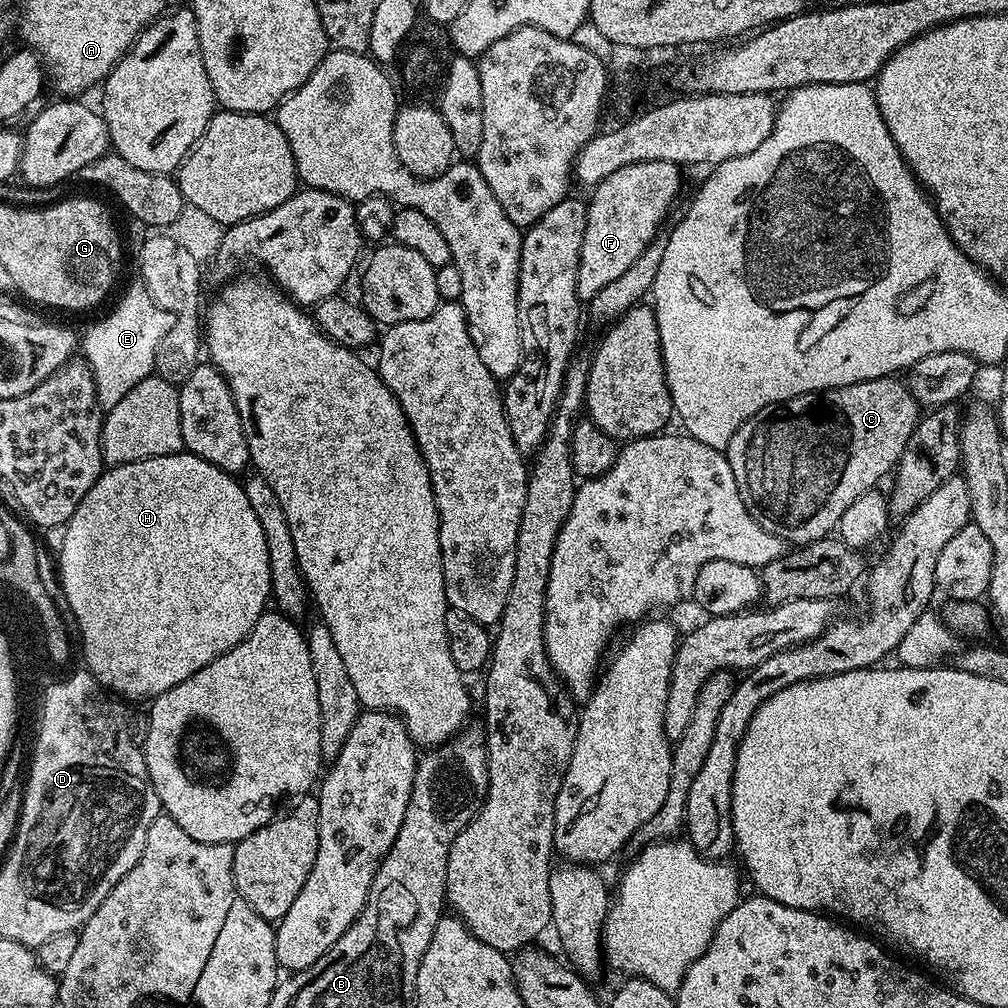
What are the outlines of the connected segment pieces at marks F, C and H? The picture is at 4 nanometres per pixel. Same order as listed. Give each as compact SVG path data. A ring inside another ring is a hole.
M634 162L614 170L591 189L592 200L587 201L588 221L582 238L582 250L578 258L578 282L576 293L587 302L614 278L619 278L634 263L634 258L650 246L656 233L661 231L668 207L680 192L681 165L662 162Z
M895 375L874 378L841 388L831 388L825 392L802 394L790 398L783 404L768 404L762 410L758 410L758 414L754 414L746 422L742 422L742 426L738 426L734 438L730 438L728 443L726 455L730 462L730 470L734 470L734 482L738 482L738 494L742 494L742 502L746 502L746 510L750 510L750 514L758 522L758 526L762 526L762 530L770 530L770 534L774 534L786 542L792 543L793 540L793 545L796 546L811 544L813 540L825 539L831 533L828 531L831 528L833 531L839 525L846 506L850 506L850 502L854 502L854 498L858 498L862 493L873 491L879 485L876 483L887 472L889 475L895 469L906 450L906 442L910 442L910 434L914 434L916 423L920 420L921 415L922 409L912 397L907 383Z
M185 450L174 454L166 454L165 456L155 456L154 458L146 458L129 464L118 464L101 472L100 477L94 482L94 486L90 486L90 490L82 498L82 502L78 502L78 510L74 510L74 514L68 519L68 523L63 525L63 532L64 537L60 540L60 584L64 587L64 596L68 599L68 608L72 611L77 626L80 627L80 640L84 643L84 660L88 663L85 664L87 671L92 673L92 677L100 683L101 688L123 698L125 701L137 702L136 700L145 700L145 702L151 702L166 690L178 686L178 682L186 682L186 678L190 678L190 674L198 674L198 670L202 670L202 666L210 666L210 662L214 662L214 658L218 658L222 654L226 654L226 650L238 646L238 642L242 642L242 638L246 638L246 634L250 634L250 630L258 622L258 618L269 607L272 594L270 554L266 550L266 537L262 534L262 525L258 522L254 510L250 507L250 502L246 499L246 490L243 483L233 473L218 470L218 466L198 458L190 451Z

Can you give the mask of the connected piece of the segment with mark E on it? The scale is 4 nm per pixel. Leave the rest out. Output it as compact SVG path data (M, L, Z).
M135 280L110 314L96 321L84 336L82 334L82 354L92 371L96 397L101 409L112 409L118 402L122 402L122 398L138 382L153 375L157 346L175 321L176 315L160 308L149 294L146 285L140 280Z

